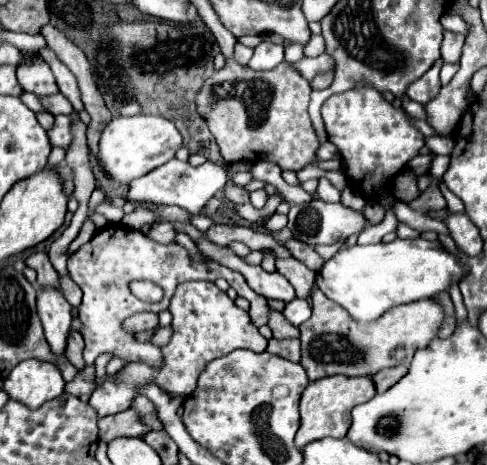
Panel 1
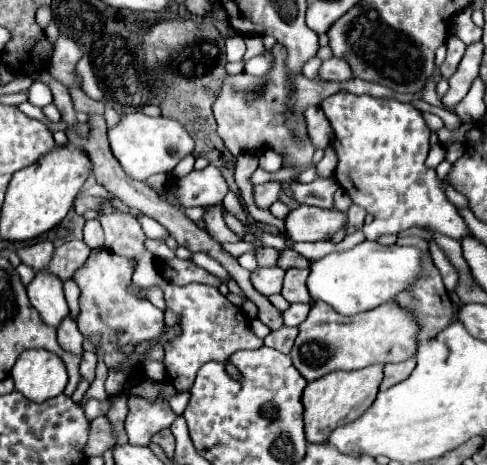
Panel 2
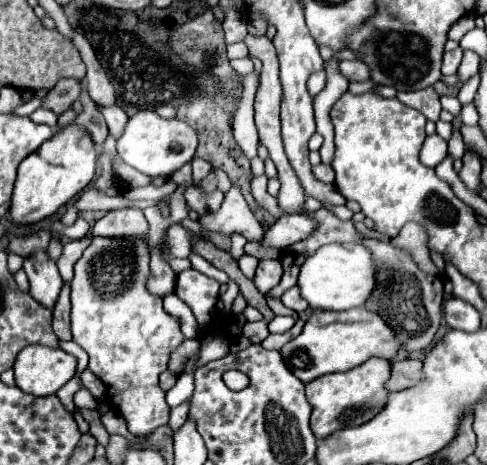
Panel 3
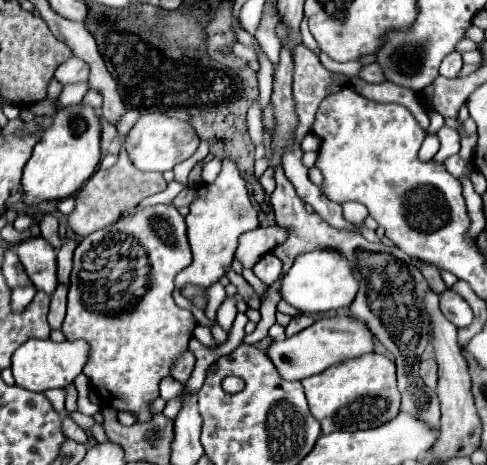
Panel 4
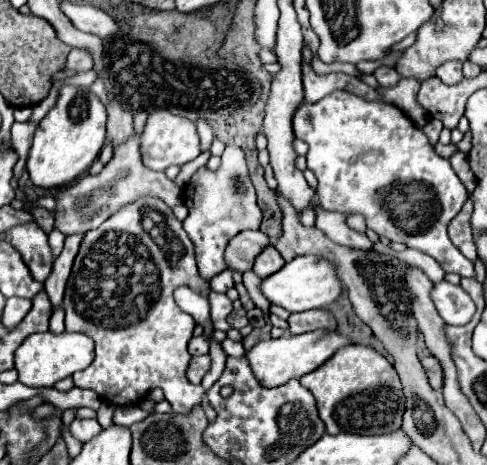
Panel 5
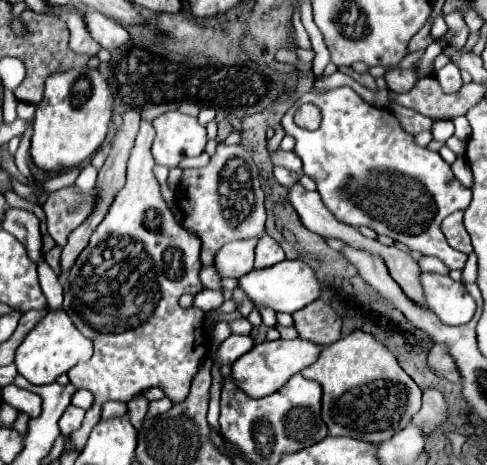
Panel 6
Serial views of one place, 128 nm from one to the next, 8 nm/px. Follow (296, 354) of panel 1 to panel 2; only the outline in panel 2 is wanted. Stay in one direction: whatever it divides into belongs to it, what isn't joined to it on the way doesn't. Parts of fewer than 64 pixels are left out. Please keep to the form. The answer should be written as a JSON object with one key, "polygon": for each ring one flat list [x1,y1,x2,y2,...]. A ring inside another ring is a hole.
{"polygon":[[280,328,276,332,270,332,264,338,264,345,288,354,292,344,294,344,294,340,296,340,296,336,298,336,298,328]]}

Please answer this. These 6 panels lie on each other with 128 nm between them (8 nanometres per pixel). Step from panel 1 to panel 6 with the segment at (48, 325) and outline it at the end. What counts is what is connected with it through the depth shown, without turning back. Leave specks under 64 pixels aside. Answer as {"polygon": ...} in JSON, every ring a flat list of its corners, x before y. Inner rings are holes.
{"polygon":[[6,208,2,228,6,232,10,232,12,236,16,236,26,246,26,250,34,262,44,260,42,258,42,238,40,238,40,230,38,230,38,218,32,212,20,210,20,208]]}

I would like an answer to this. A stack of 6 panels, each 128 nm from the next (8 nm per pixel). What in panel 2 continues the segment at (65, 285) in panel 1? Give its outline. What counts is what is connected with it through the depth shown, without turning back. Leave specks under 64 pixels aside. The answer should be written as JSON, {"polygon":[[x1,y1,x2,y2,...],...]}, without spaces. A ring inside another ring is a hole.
{"polygon":[[74,240,66,242,54,250,52,264,48,264,48,270,56,274,60,280,72,278,72,272,80,268,80,264,84,264,88,254,90,254,90,248,86,248,84,242,74,242]]}

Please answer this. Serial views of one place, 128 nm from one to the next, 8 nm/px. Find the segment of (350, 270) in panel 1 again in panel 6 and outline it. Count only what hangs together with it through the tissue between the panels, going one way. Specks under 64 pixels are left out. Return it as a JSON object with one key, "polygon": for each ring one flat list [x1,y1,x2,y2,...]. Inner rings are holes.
{"polygon":[[282,260,270,268,252,270,238,278,238,288,246,292,254,306,268,306,274,312,296,312,320,296,320,284,314,270,304,260]]}

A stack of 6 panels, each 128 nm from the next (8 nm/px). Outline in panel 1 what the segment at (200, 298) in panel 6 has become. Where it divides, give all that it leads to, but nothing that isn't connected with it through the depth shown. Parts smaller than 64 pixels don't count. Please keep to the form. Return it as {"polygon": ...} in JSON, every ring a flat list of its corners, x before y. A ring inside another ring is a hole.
{"polygon":[[110,224,110,228,98,230,88,244,84,244,80,250,72,254,72,280,80,287,83,294,82,303,78,307,78,318,82,320,82,336,86,340,86,348,84,348,86,366,92,366,102,352,112,352,114,356,124,358,128,362,144,362,150,368,160,368,162,366,160,348,148,342,136,342,132,334,126,334,122,330,122,320,136,312,158,314,166,310,170,304,174,286,180,282,201,280,214,282,218,278,224,278,238,292,238,296,250,302,250,318,256,326,262,326,268,322,266,298,252,292,252,288,246,284,240,272,224,268,222,264,216,264,216,262,206,262,206,264,194,262,190,260,188,252,180,244,168,244,168,246,158,244,146,234,130,230,122,224],[134,280,154,282,164,290,164,298,154,304,138,300,128,288,128,284]]}

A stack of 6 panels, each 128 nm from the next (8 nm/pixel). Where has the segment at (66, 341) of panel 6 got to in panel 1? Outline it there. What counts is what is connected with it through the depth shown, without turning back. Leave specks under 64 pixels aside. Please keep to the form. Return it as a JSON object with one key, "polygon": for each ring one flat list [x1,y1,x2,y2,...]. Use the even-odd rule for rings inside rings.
{"polygon":[[36,358,20,362,4,380,4,390,8,396,26,404,28,408,38,408,44,402,60,396,64,386,66,382,58,366]]}

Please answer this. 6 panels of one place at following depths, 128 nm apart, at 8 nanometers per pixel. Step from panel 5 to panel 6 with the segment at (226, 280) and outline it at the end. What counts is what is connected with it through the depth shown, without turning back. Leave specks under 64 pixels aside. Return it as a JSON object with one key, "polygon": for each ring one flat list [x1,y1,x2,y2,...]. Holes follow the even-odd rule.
{"polygon":[[202,266,200,268,200,282,204,284,204,288,220,288,220,276,216,276,216,268,214,266]]}

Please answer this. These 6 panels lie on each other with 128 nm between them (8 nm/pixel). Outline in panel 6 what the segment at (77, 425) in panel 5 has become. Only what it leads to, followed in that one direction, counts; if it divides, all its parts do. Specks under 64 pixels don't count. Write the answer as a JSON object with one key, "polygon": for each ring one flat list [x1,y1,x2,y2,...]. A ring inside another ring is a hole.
{"polygon":[[142,120,134,148,128,158,126,186,118,192,114,204,110,206,110,212,90,236,90,244,82,250,82,254,70,268,68,280,64,284,64,312,70,316,74,326,94,342,94,356,86,364,76,364,68,372,68,378,74,386,86,388,94,394,94,404,86,410,82,426,70,434,76,448,84,448,90,430,100,420,100,410,108,400,128,402,144,390,158,386,174,404,182,402,188,396,200,362,210,352,210,340,206,340,202,324,204,312,196,308,182,308,178,304,182,294,198,294,202,290,202,284,198,280,200,240,176,222,174,214,162,200,160,184,152,174,152,138,152,122]]}

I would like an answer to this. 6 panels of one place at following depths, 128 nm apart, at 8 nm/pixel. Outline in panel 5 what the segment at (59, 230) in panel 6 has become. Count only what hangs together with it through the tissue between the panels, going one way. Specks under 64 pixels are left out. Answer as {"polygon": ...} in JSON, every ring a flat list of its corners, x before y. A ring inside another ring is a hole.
{"polygon":[[134,134,126,144,118,146,114,150,114,158,104,166,104,170,96,176,82,176,80,180,74,180,68,188,60,188,54,194,56,210,54,214,54,228,60,230,64,236,88,232,92,228,98,228,104,220,108,220,120,206,140,198,140,196,156,196,164,200,168,206,176,206,180,202,180,188,174,184,174,180,166,178,164,172,154,172,150,168,144,168,140,162,140,138]]}

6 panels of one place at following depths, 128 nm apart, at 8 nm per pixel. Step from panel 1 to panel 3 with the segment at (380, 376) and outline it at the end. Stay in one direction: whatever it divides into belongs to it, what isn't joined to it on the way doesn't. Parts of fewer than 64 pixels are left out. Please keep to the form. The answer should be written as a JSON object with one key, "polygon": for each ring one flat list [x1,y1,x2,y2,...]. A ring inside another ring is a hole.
{"polygon":[[420,360,394,362,392,364,392,376,386,382,386,388,390,392,412,388,412,384,418,384,420,378,422,378,422,362]]}

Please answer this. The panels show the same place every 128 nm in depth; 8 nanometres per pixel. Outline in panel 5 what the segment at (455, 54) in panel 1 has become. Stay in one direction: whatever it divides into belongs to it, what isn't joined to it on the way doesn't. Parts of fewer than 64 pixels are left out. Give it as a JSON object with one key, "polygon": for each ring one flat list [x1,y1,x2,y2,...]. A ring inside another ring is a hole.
{"polygon":[[444,62,440,68,436,68,436,76,444,84,458,84,462,80,462,64,460,62]]}

